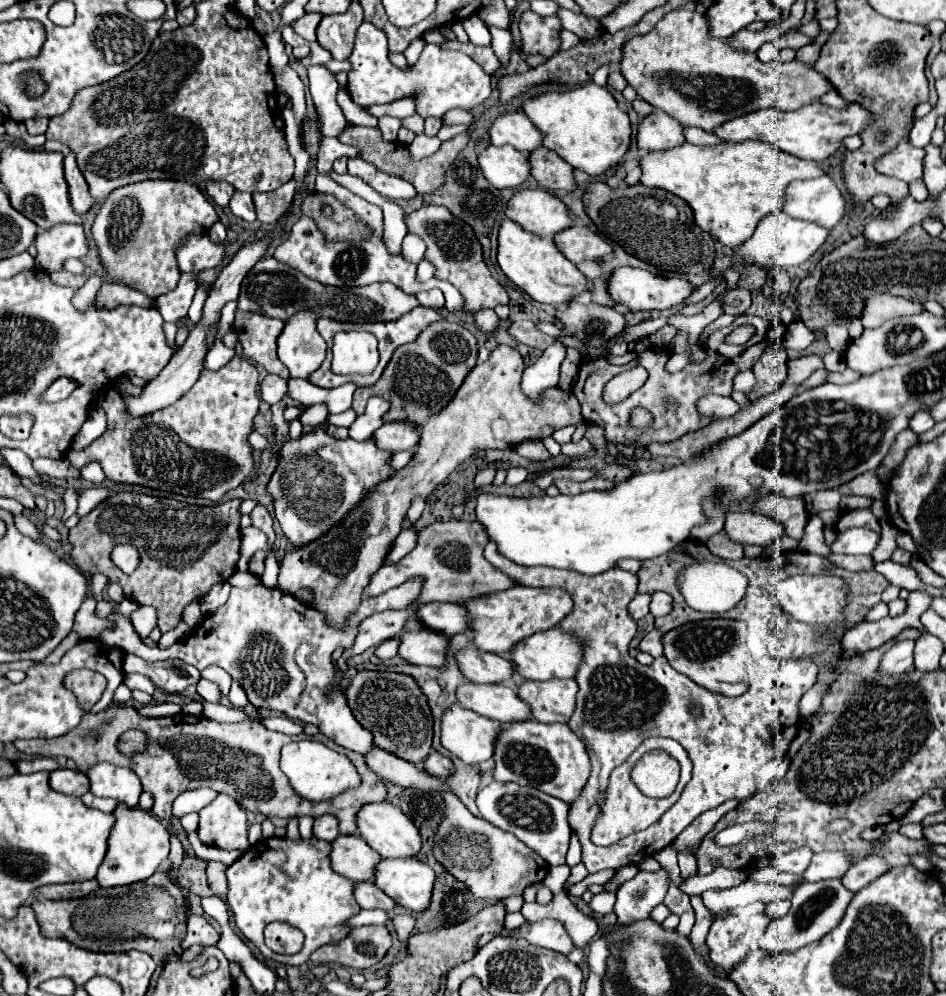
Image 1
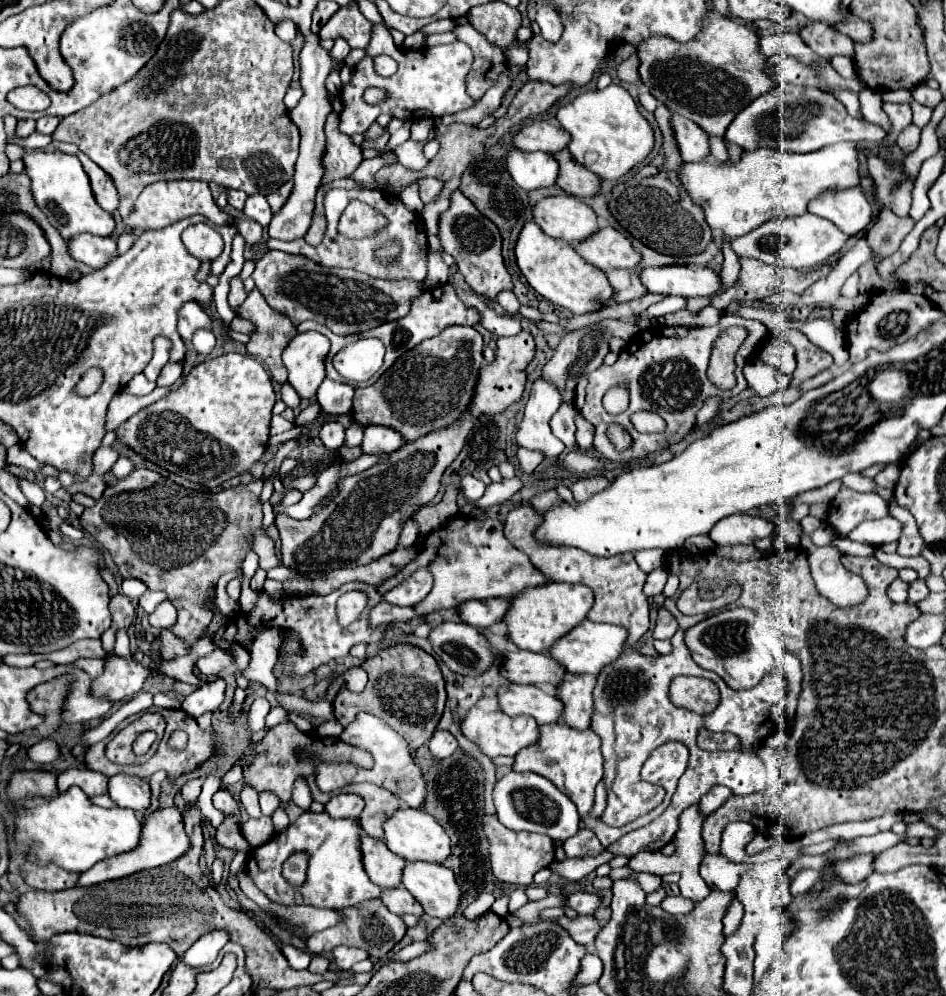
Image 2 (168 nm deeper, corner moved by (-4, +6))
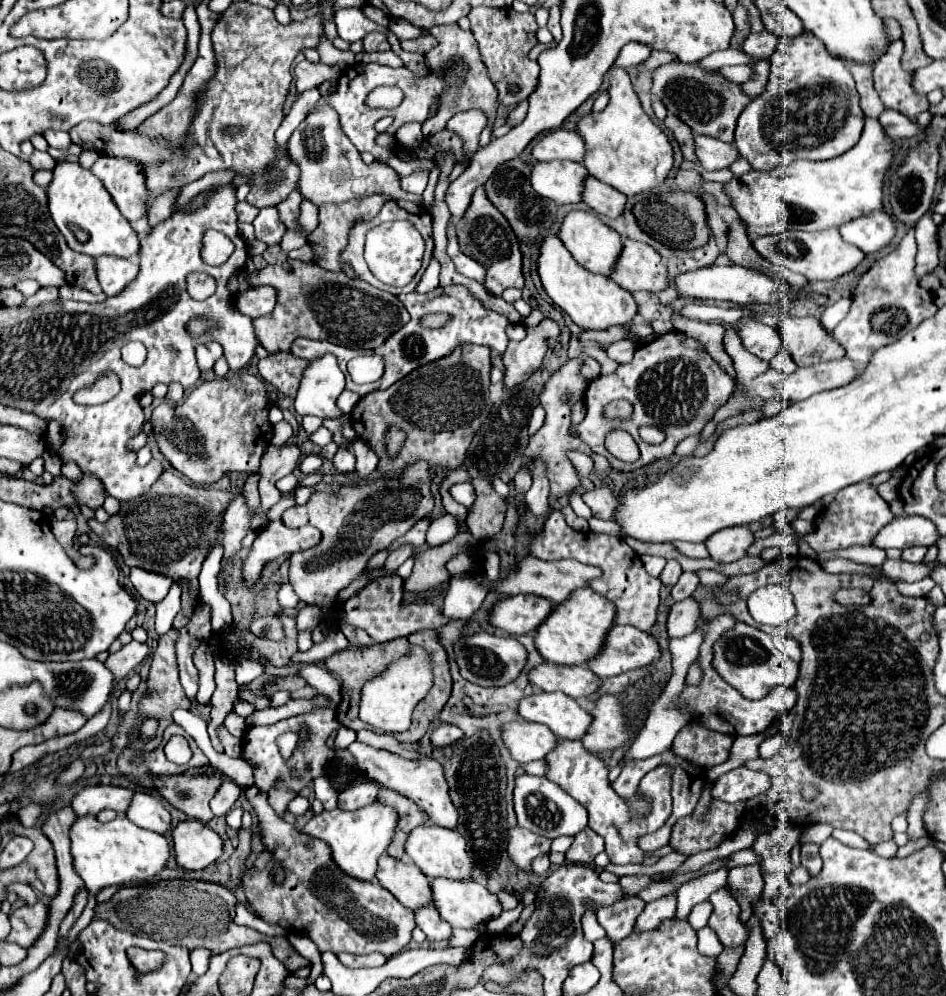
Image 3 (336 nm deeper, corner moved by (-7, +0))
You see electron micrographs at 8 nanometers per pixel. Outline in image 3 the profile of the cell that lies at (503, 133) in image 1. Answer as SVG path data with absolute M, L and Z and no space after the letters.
M553 130L545 134L535 146L533 156L543 162L551 160L575 160L583 162L585 158L585 142L579 132L575 130Z

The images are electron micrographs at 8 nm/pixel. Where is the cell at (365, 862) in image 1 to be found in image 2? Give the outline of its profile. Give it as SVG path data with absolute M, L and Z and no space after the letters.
M360 834L360 850L362 850L362 864L368 878L378 884L380 888L396 888L402 884L400 872L406 864L404 858L396 856L386 848L382 840Z

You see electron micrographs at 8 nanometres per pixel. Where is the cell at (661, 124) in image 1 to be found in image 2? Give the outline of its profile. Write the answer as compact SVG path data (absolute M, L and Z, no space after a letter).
M672 114L670 124L674 130L674 140L682 160L704 160L710 156L708 134L700 126L696 126L692 120L680 114Z

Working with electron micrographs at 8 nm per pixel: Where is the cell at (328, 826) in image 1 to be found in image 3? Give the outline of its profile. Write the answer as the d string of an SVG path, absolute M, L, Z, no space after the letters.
M373 780L357 782L343 792L339 792L339 808L341 810L357 810L359 806L367 806L367 802L375 802L377 794L381 790L381 784Z

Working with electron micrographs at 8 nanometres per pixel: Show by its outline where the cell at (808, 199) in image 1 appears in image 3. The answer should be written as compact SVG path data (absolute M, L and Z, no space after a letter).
M879 212L879 214L869 214L867 218L849 222L849 226L841 226L839 232L843 240L857 246L865 254L879 254L895 238L897 226L887 212Z

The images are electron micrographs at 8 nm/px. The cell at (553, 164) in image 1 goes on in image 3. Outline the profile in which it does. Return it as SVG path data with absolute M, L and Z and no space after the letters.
M587 176L587 190L583 192L583 202L597 214L603 214L607 218L619 218L625 210L627 196L623 196L609 184L603 184L593 176Z

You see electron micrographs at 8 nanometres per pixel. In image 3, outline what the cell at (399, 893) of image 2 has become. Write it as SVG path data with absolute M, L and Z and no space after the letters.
M425 906L423 910L415 912L415 920L431 942L449 942L453 936L453 928L449 926L449 922L443 922L435 906Z

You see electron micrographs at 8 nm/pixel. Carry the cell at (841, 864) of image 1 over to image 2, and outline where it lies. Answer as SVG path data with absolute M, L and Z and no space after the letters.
M732 898L728 908L726 908L726 914L724 914L724 934L728 932L734 932L736 930L736 924L740 924L740 918L742 918L742 904L738 902L738 898Z

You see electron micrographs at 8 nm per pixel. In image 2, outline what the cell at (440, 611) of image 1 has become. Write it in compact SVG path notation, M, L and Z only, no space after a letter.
M490 598L490 600L468 600L458 606L460 620L468 626L484 630L486 626L500 622L508 610L508 598Z

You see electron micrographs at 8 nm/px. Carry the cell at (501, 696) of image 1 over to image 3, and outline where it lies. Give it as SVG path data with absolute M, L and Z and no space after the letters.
M539 692L525 698L519 704L519 714L527 722L549 726L561 740L581 740L593 722L585 708L561 692Z

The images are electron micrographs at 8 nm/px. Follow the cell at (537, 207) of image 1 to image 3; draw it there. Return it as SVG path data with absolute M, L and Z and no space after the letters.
M573 210L565 216L559 238L581 266L585 266L589 272L595 272L601 276L611 276L611 272L619 260L621 248L623 248L623 240L615 230L611 230L607 224L603 224L595 214L581 212L581 210Z

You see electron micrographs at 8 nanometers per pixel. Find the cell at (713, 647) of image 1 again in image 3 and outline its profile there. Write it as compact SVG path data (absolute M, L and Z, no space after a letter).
M737 622L733 630L723 634L723 638L715 642L713 650L715 650L713 658L715 670L727 684L731 684L737 692L741 692L749 700L765 698L773 688L793 688L799 676L799 664L793 662L787 654L779 652L769 634L743 622Z

